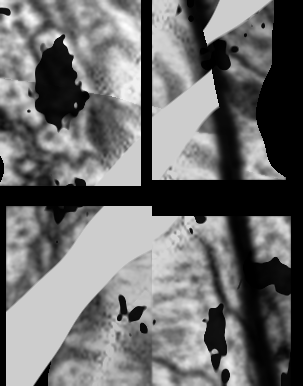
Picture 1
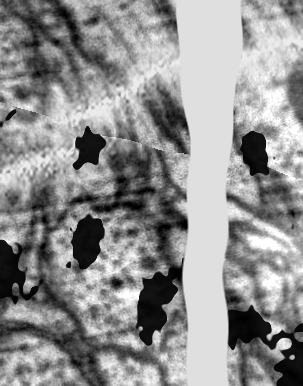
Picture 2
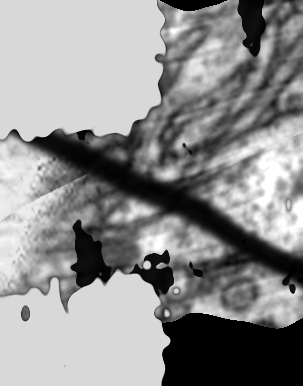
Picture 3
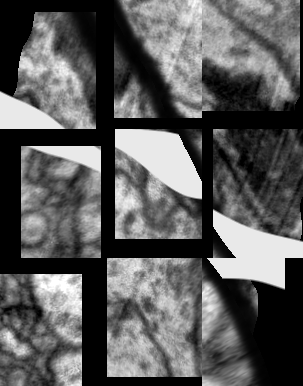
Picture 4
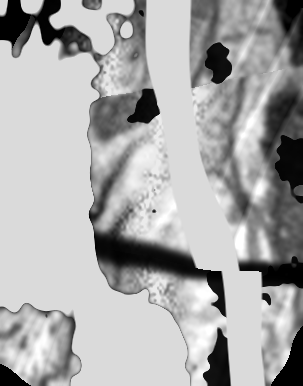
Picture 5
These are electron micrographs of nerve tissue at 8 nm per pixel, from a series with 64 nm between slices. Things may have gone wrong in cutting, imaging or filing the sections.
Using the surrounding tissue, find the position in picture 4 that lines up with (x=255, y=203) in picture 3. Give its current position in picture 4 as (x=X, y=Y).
(x=145, y=282)

